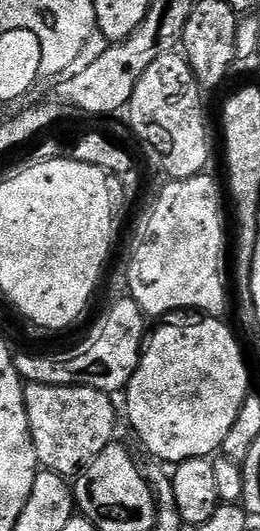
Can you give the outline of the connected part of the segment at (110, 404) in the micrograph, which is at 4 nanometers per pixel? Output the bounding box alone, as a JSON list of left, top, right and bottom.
[25,384,115,478]

